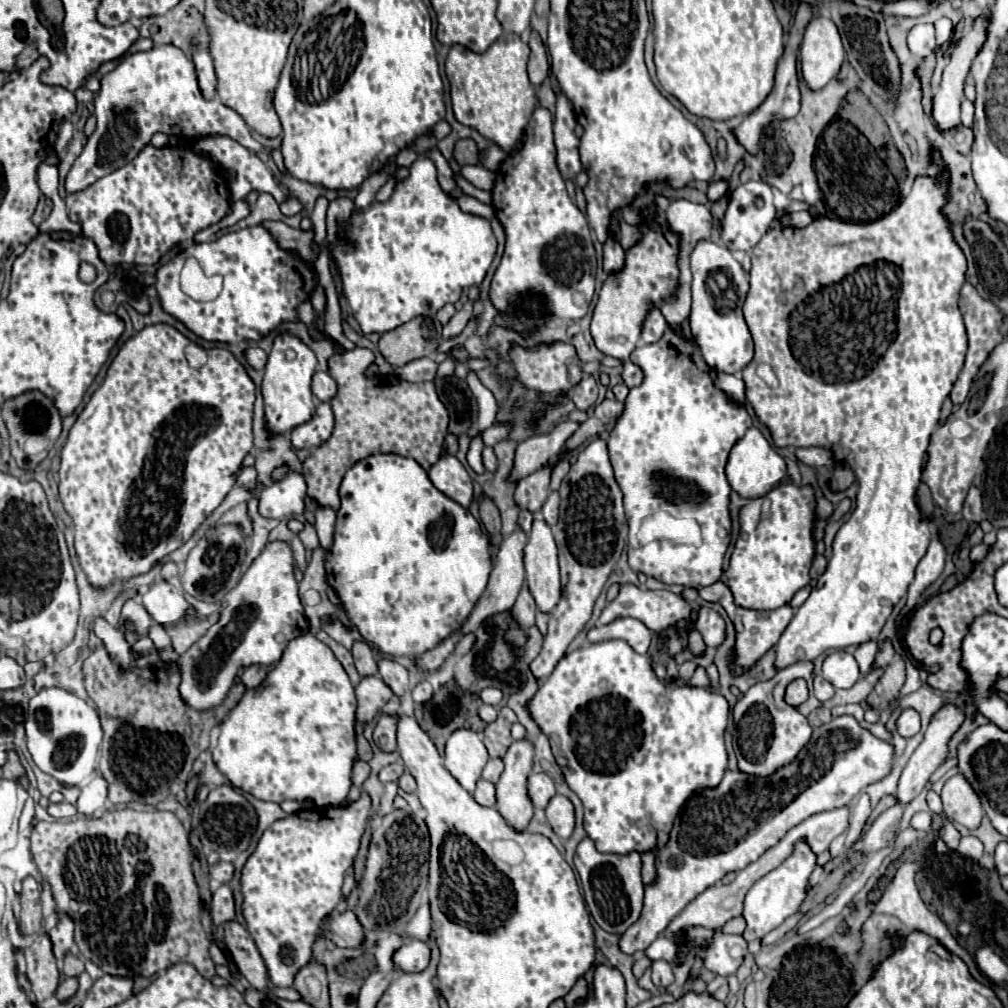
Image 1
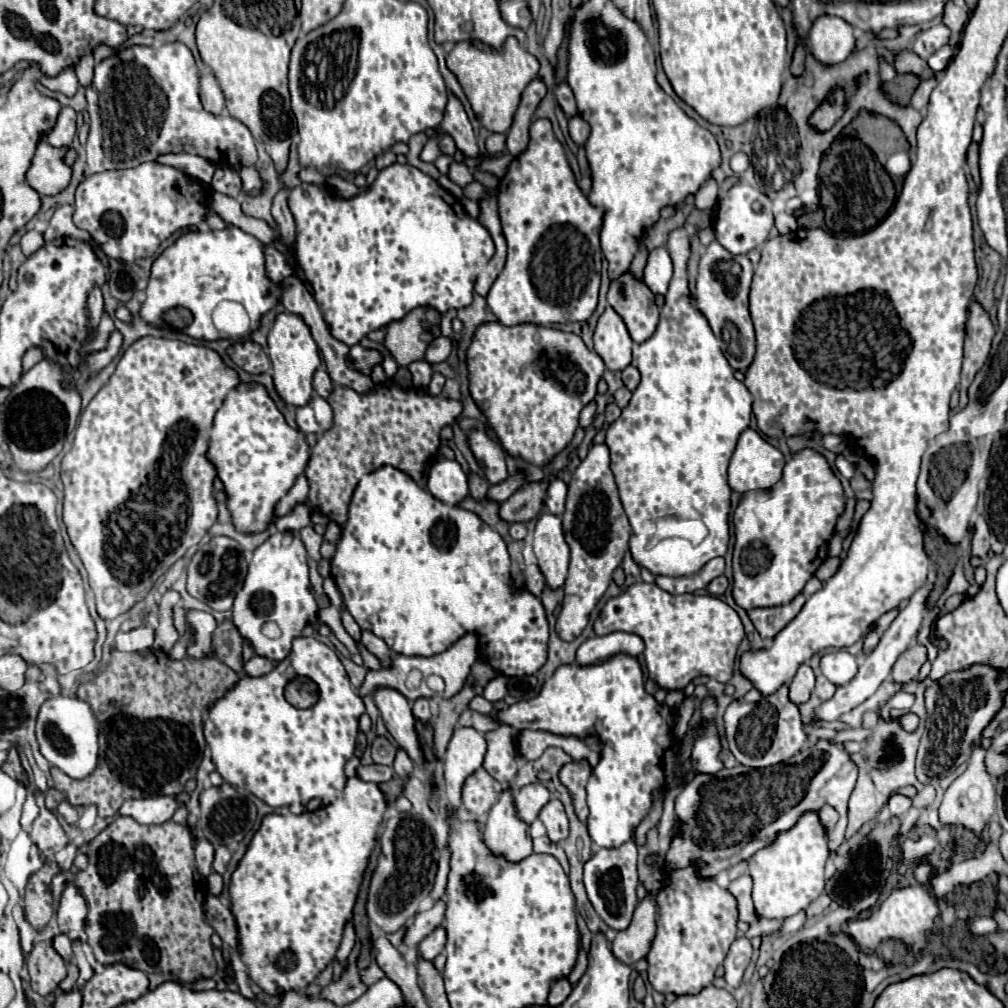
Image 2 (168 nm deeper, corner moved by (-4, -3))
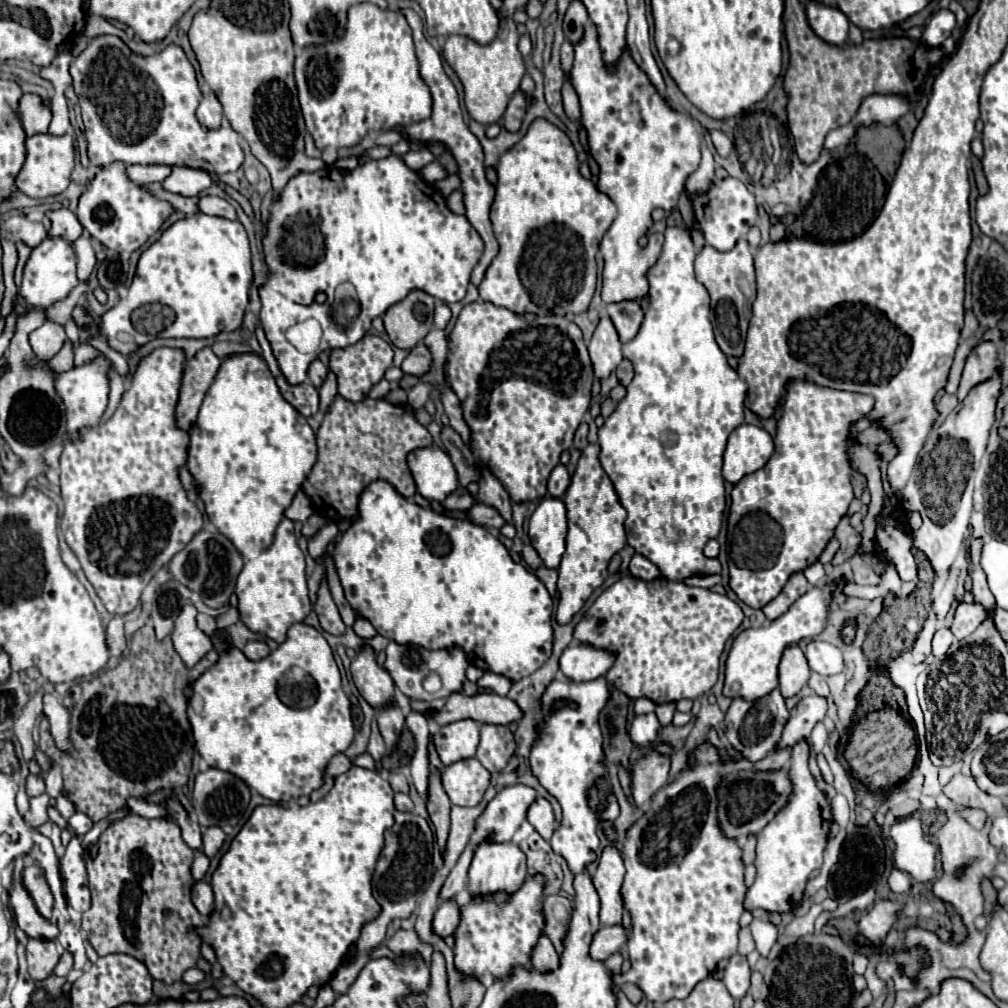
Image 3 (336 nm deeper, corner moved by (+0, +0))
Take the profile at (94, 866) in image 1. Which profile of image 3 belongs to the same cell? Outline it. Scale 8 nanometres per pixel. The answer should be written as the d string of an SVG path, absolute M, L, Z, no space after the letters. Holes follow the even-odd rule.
M133 813L105 829L91 851L89 891L93 905L87 913L83 913L83 931L87 933L93 949L99 955L131 955L147 967L153 979L159 979L163 983L179 981L183 971L195 967L197 959L201 957L201 939L193 931L193 927L205 925L205 917L191 903L191 863L193 849L181 839L179 825L169 817L145 819Z

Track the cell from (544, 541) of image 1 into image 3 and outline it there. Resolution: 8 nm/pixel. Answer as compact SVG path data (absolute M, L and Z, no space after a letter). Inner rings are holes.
M543 497L529 519L529 539L549 569L557 569L565 553L567 509L557 497Z

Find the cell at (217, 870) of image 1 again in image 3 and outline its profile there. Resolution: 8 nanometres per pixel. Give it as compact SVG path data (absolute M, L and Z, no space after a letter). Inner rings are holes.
M211 827L211 829L205 829L203 831L203 853L207 857L213 857L221 845L225 841L225 833L219 829L219 827Z

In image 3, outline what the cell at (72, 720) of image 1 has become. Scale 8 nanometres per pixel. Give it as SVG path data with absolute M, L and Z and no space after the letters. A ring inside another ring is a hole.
M47 693L47 695L43 695L43 713L47 715L47 719L51 723L51 733L57 741L57 747L63 751L69 751L71 743L69 743L69 713L67 713L67 709L61 705L61 701L55 695Z

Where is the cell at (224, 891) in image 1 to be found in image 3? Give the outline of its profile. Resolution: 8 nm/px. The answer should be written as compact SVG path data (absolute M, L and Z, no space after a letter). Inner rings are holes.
M201 849L195 851L195 859L193 859L193 865L191 865L191 875L193 879L203 879L205 873L207 873L207 867L209 867L209 859L205 857L205 853Z

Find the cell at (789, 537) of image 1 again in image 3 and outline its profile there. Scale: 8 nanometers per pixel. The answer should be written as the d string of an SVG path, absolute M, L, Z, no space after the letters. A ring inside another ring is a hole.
M795 381L789 385L785 393L783 413L777 421L773 457L767 461L763 469L743 477L731 491L731 509L727 519L729 585L745 605L753 609L765 607L773 597L781 593L783 585L795 571L807 569L823 553L825 545L835 533L835 527L847 515L849 503L853 499L853 487L851 487L853 467L847 455L849 429L853 423L867 417L873 405L875 399L863 393L827 389L811 381Z

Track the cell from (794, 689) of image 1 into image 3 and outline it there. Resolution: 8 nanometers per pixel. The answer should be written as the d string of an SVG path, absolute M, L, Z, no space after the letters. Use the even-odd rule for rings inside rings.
M789 645L783 651L781 663L779 663L779 691L783 697L793 697L801 691L801 687L807 683L811 675L811 669L807 665L805 653L799 645Z

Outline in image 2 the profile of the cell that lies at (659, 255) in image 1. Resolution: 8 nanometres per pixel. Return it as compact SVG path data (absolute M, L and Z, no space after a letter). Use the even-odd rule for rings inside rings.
M607 306L607 310L601 314L593 334L593 342L595 352L603 358L609 370L623 370L631 364L633 340L627 332L627 326L611 306Z

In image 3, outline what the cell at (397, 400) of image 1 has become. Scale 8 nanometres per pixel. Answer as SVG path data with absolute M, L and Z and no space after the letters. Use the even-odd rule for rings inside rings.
M337 395L317 431L319 459L307 475L303 491L311 499L315 513L331 521L357 519L359 495L377 479L391 483L399 495L411 499L415 483L407 467L407 453L431 443L429 431L415 419L411 409L391 405L387 399L365 397L359 403L351 403Z

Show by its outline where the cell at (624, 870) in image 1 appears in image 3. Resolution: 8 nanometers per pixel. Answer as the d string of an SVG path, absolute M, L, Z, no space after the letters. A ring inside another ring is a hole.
M605 847L597 871L593 875L595 889L601 899L599 919L601 925L621 925L623 903L621 903L621 883L625 877L625 865L615 847Z

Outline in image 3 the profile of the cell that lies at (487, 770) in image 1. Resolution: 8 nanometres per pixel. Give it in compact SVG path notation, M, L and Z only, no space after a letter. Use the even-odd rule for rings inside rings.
M489 723L481 725L481 741L475 757L487 771L499 773L513 753L515 753L515 741L507 725L489 725Z

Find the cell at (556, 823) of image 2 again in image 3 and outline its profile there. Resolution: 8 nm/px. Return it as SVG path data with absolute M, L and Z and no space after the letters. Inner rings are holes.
M537 797L529 811L527 811L527 821L535 827L535 831L543 837L543 839L551 839L553 831L555 831L555 817L553 817L553 809L549 805L547 799L543 797Z

